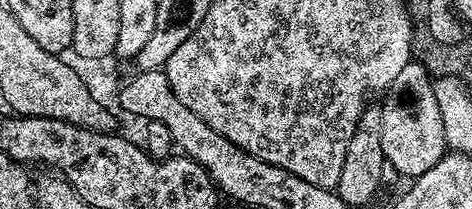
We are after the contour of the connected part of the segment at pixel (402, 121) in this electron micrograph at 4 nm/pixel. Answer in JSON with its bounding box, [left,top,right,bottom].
[382,61,444,177]

